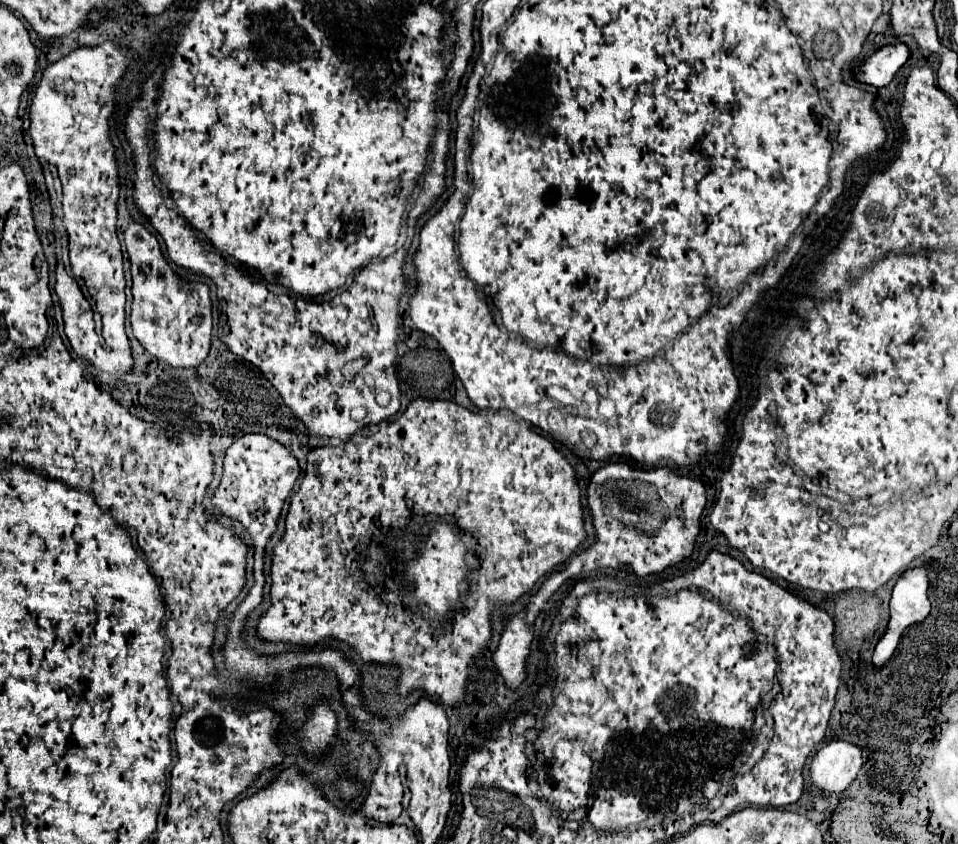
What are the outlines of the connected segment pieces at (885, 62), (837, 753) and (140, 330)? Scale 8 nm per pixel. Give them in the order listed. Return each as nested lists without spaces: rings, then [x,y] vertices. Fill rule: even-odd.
[[[904,43],[896,45],[884,45],[878,51],[874,51],[858,69],[856,77],[862,83],[874,85],[874,87],[886,87],[898,69],[910,59],[910,49]]]
[[[836,741],[822,747],[810,765],[810,779],[814,785],[818,785],[820,793],[826,793],[828,797],[836,795],[840,797],[844,789],[850,787],[850,783],[856,779],[858,771],[862,769],[862,751],[854,743]],[[826,785],[834,791],[826,791]]]
[[[132,221],[128,229],[124,231],[124,243],[128,249],[128,257],[132,263],[132,333],[142,343],[142,347],[152,353],[156,359],[172,365],[172,367],[198,367],[208,351],[210,351],[210,339],[212,339],[212,301],[210,301],[210,287],[204,283],[190,283],[178,277],[168,261],[164,259],[164,253],[160,249],[160,243],[156,237],[142,225]]]

